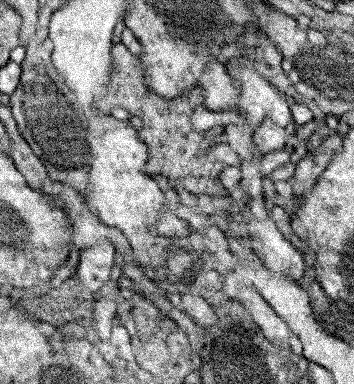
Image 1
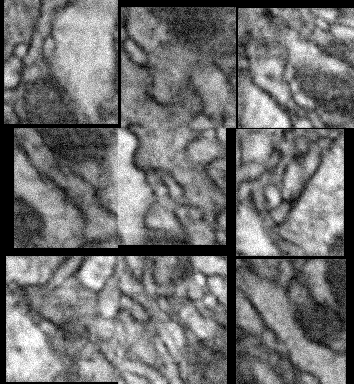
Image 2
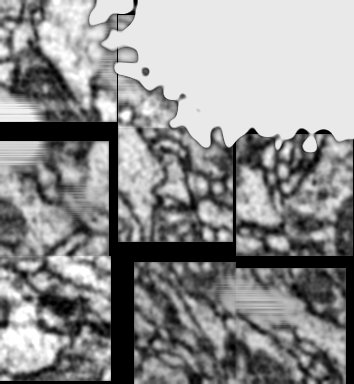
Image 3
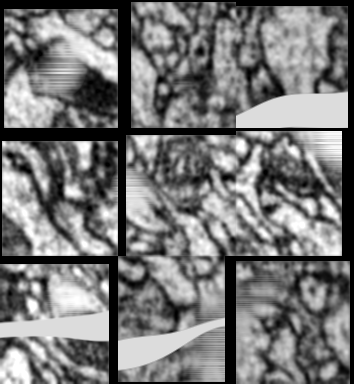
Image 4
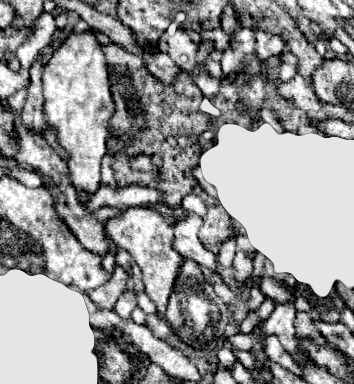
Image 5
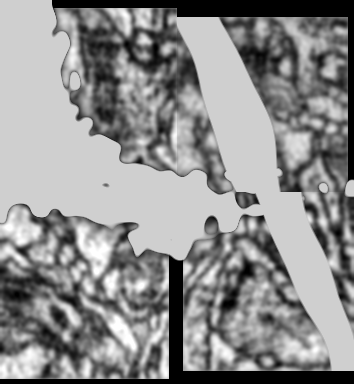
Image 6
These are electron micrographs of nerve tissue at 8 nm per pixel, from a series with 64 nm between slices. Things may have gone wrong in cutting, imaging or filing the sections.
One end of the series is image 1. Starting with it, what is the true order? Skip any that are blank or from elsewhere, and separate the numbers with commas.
1, 2, 3, 4, 5, 6

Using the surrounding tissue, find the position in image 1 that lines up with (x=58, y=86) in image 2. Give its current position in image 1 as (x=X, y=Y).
(x=56, y=90)

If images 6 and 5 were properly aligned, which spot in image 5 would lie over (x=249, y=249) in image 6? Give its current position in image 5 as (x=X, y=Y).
(x=288, y=294)

